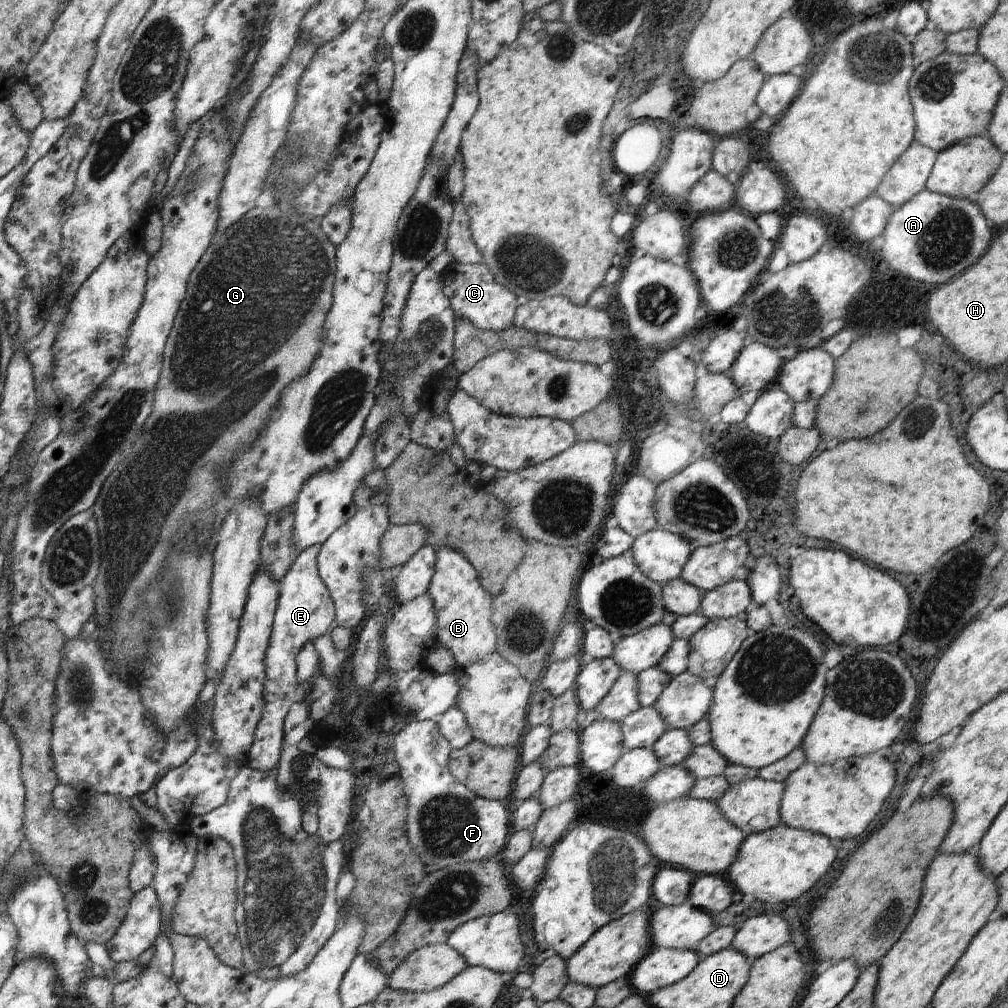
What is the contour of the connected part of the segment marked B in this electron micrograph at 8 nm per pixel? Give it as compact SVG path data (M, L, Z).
M450 546L440 547L436 551L437 563L427 592L434 603L437 628L435 638L439 646L449 649L459 670L496 650L497 634L491 619L494 616L493 598L482 588L475 568L460 551Z

